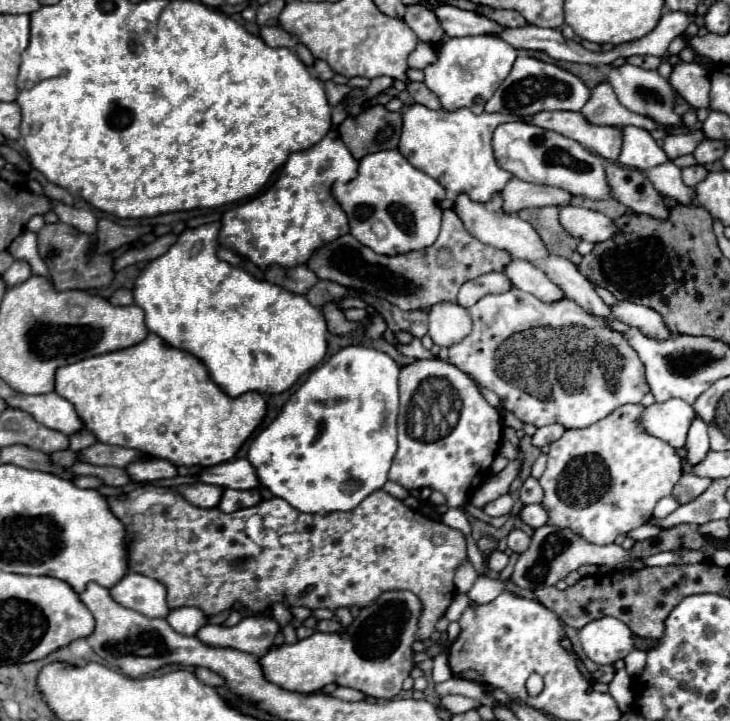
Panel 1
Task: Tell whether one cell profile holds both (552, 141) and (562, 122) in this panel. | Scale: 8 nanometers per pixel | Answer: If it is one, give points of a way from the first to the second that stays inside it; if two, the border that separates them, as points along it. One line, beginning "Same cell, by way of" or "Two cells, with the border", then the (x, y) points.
Two cells, with the border (524, 120), (528, 124), (539, 126), (544, 128), (544, 130), (558, 132), (558, 134), (562, 134), (566, 138), (571, 138), (592, 152)

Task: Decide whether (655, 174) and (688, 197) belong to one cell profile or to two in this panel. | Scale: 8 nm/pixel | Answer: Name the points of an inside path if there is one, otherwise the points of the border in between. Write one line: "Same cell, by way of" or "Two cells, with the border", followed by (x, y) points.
Same cell, by way of (672, 189)

